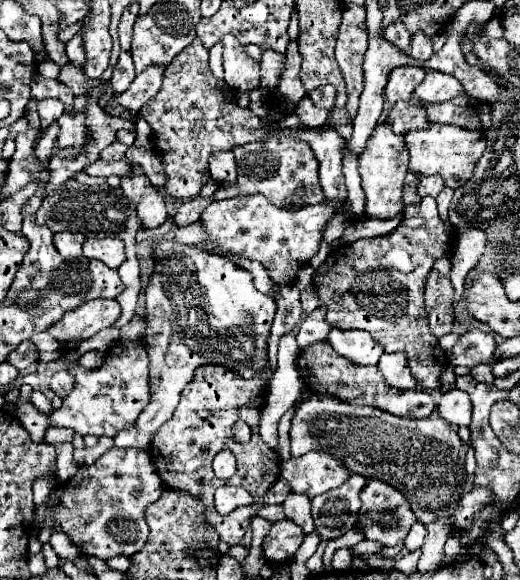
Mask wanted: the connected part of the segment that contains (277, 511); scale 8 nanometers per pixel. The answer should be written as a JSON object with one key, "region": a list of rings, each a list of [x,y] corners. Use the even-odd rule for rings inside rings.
{"region":[[[269,505],[269,507],[263,507],[263,509],[259,509],[259,515],[265,517],[267,521],[271,521],[271,523],[285,519],[285,513],[283,513],[283,507],[281,507],[281,505]]]}

